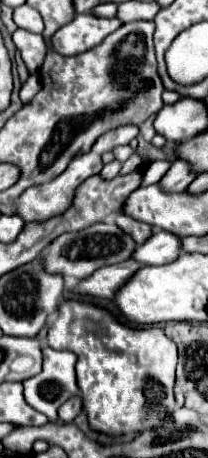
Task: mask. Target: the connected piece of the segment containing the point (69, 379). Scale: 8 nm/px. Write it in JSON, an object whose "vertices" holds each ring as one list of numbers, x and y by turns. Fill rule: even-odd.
{"vertices":[[43,346,43,370,23,382,25,402,43,412,49,420,57,420,59,406,79,394,75,362,77,356,73,352]]}

